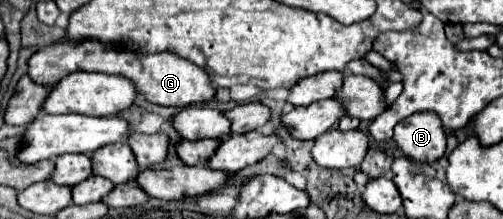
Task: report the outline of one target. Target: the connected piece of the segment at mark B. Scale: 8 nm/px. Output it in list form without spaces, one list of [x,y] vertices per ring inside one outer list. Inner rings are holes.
[[[413,113],[397,125],[393,141],[419,163],[435,163],[445,153],[445,131],[435,113]]]

